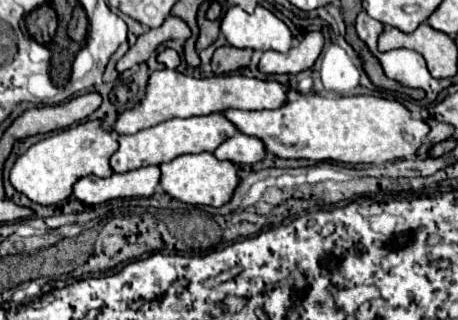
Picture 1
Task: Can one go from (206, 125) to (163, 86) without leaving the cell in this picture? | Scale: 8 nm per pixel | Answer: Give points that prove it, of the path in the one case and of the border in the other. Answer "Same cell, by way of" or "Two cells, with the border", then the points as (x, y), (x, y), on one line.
Two cells, with the border (149, 127), (154, 127), (154, 125), (158, 125), (158, 123), (168, 121), (168, 119), (187, 119), (188, 117), (211, 115), (214, 113), (224, 114)

